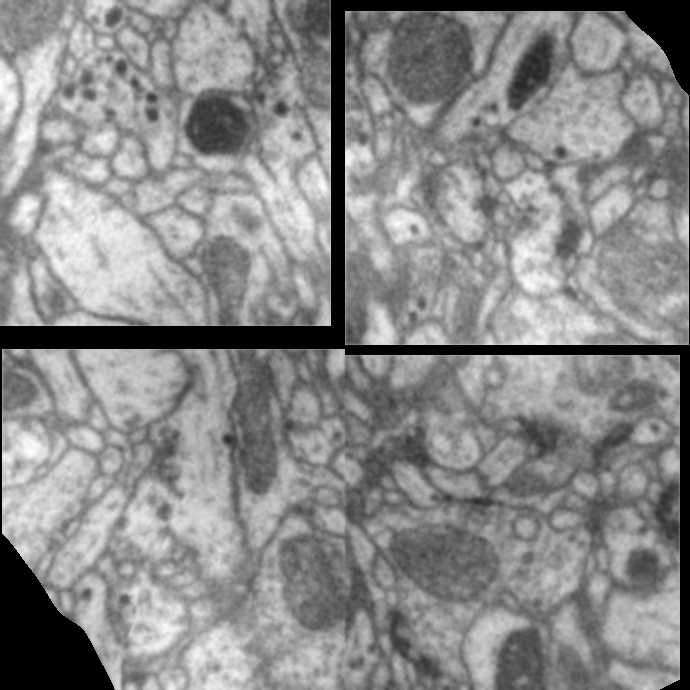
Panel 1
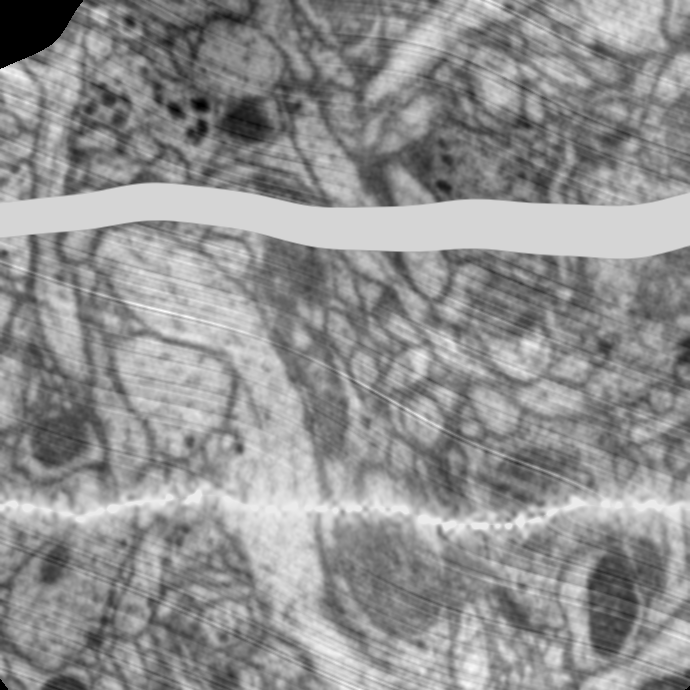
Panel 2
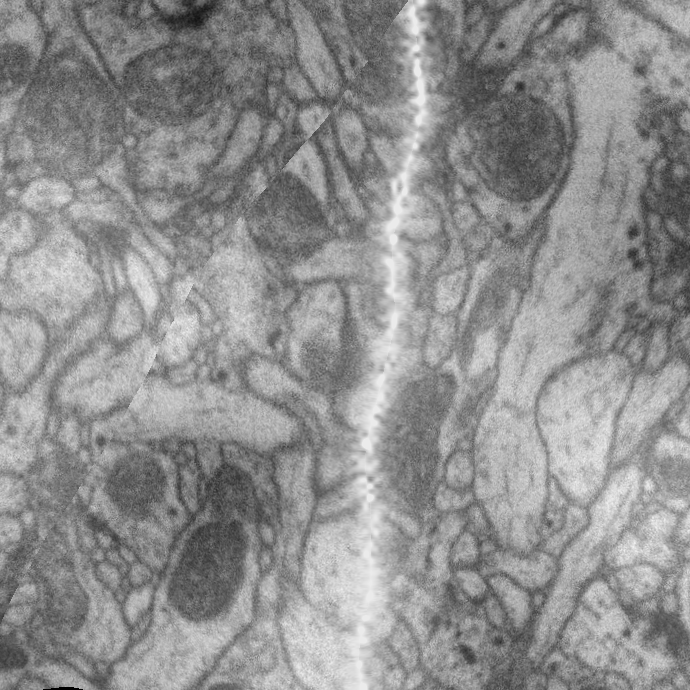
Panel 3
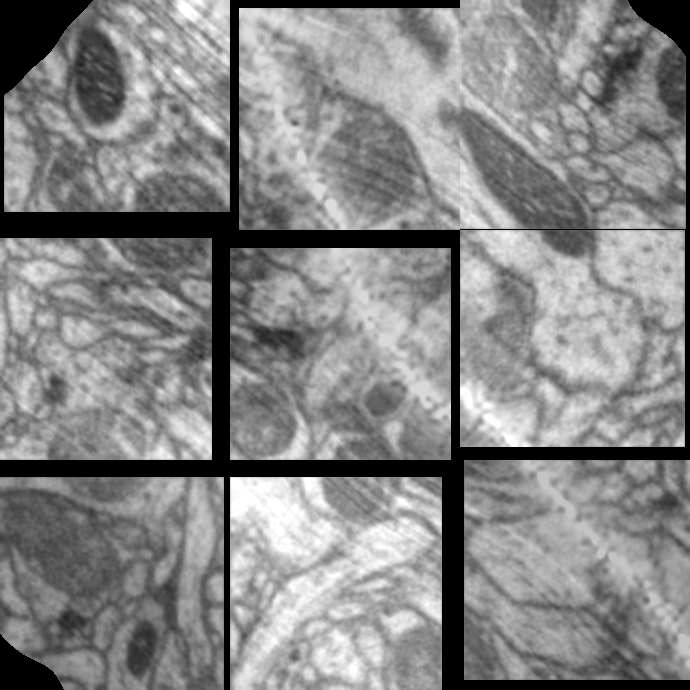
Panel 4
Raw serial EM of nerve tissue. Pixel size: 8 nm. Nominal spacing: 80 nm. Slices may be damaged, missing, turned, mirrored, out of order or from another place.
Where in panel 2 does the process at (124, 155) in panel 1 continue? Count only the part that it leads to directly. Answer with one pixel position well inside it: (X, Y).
(169, 167)

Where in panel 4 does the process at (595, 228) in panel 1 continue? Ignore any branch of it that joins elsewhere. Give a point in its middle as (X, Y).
(109, 617)

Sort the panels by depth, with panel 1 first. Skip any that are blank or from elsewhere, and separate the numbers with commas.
1, 2, 3, 4

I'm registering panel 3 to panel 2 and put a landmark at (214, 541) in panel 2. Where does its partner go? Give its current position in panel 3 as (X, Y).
(653, 243)

